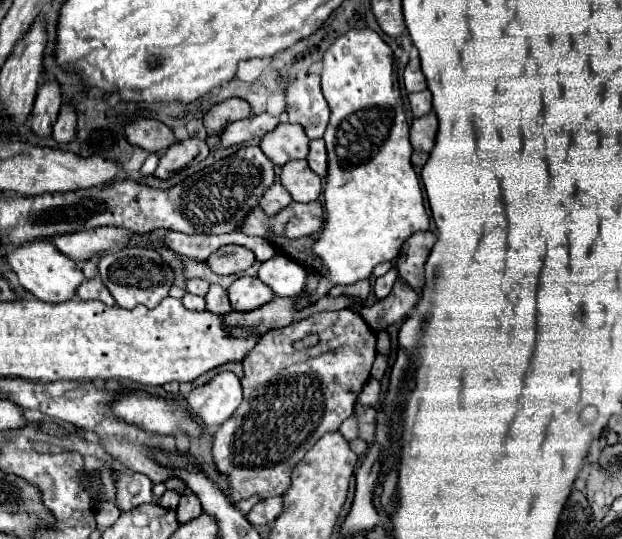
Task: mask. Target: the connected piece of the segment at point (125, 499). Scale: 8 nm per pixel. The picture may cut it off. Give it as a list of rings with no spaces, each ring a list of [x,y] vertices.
[[[128,473],[116,481],[116,499],[122,511],[152,501],[152,481],[142,473]]]

